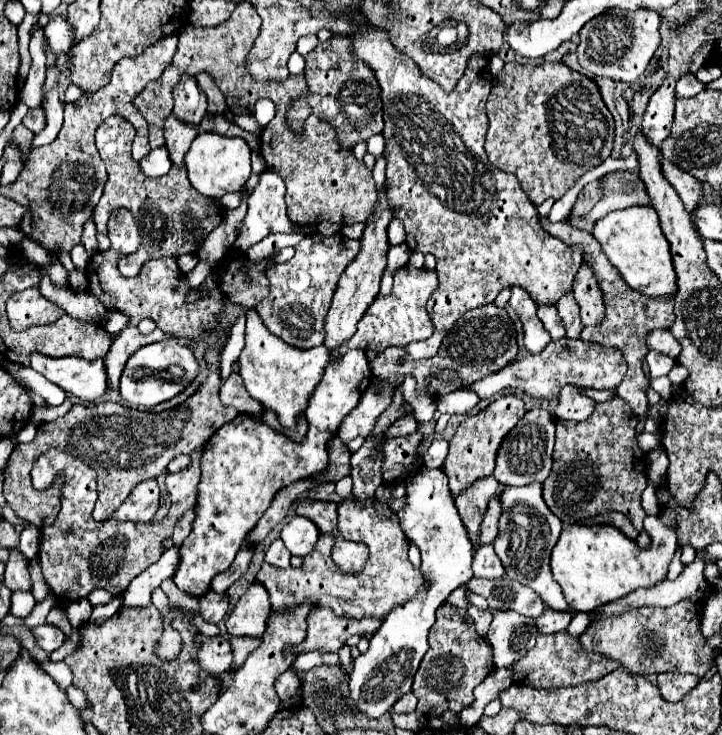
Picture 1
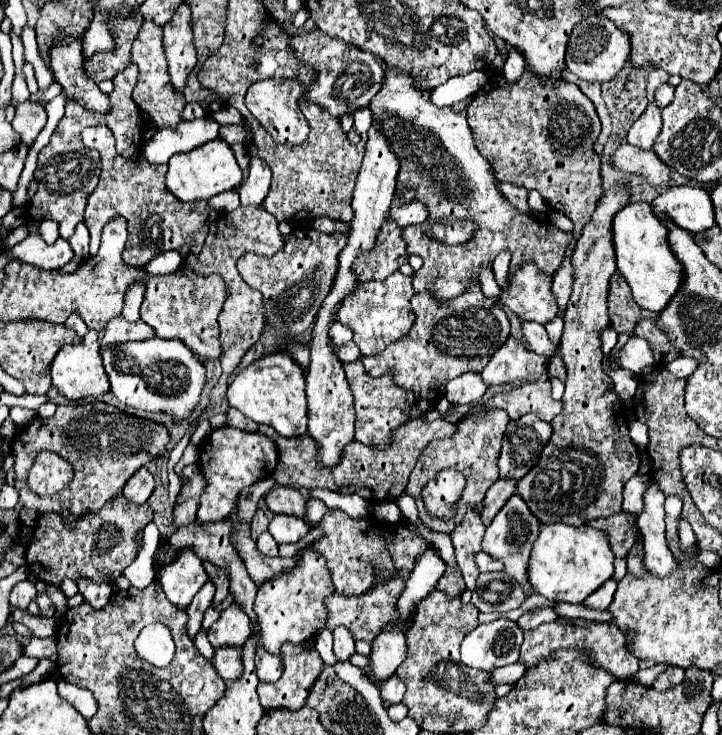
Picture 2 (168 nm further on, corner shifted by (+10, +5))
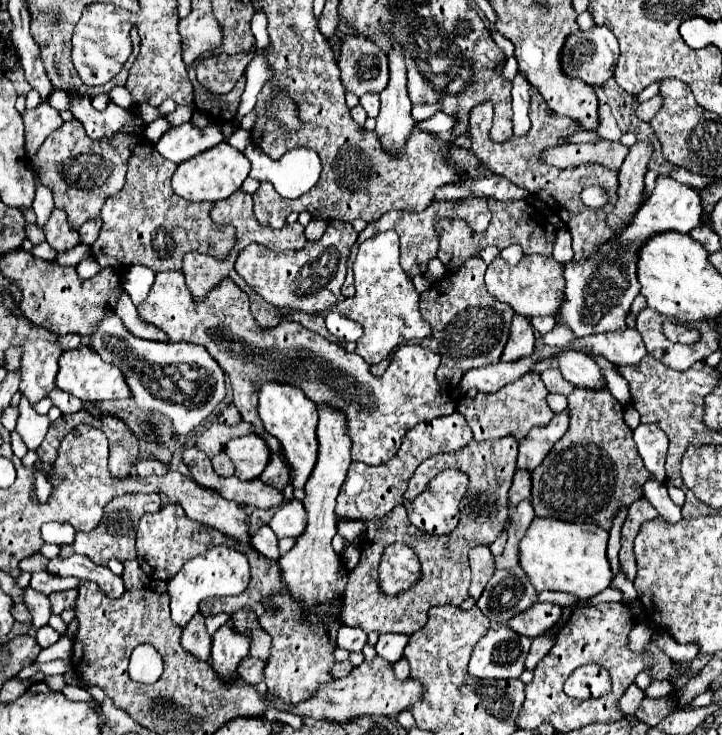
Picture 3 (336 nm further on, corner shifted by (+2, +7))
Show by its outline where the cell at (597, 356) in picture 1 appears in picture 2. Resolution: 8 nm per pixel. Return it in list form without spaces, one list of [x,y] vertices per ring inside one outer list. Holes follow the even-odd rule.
[[[510,336],[508,342],[490,358],[488,366],[482,370],[480,376],[484,384],[490,388],[510,382],[538,380],[546,372],[548,372],[546,356],[530,352],[520,340]]]

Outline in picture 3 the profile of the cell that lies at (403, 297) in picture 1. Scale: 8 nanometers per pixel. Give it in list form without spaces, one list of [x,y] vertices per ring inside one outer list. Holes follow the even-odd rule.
[[[394,230],[382,232],[360,244],[358,256],[354,258],[354,278],[356,278],[356,296],[346,298],[336,304],[338,312],[364,328],[364,336],[356,342],[356,350],[368,364],[382,362],[394,348],[402,346],[408,340],[430,338],[432,328],[420,316],[418,302],[420,294],[414,284],[406,278],[400,268],[400,240]]]

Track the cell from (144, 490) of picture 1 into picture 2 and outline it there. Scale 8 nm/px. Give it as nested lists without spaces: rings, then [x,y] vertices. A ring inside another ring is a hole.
[[[140,468],[122,488],[122,496],[130,500],[132,504],[144,504],[154,490],[154,476],[148,472],[148,468]]]

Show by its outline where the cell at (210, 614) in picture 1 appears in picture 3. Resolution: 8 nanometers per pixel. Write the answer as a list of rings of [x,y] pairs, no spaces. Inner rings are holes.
[[[216,614],[216,616],[208,616],[206,618],[206,630],[210,632],[210,634],[214,634],[222,624],[226,624],[230,620],[230,616],[228,614]]]

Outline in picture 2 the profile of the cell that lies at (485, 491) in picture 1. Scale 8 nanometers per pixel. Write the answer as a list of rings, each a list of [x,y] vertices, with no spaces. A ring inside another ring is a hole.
[[[466,512],[458,528],[450,534],[454,550],[456,550],[456,560],[462,570],[464,582],[468,590],[474,590],[476,578],[478,578],[478,566],[474,564],[474,554],[480,552],[480,542],[484,536],[486,526],[482,524],[482,518],[478,512]]]

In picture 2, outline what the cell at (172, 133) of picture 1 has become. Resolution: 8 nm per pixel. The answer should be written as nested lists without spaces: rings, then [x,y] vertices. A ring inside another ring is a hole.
[[[152,22],[142,24],[142,30],[132,46],[132,62],[136,62],[140,68],[138,86],[134,88],[134,102],[138,104],[138,108],[146,110],[158,128],[178,128],[178,124],[182,122],[182,110],[186,106],[186,100],[170,84],[166,56],[164,56],[164,48],[162,48],[162,28],[160,26],[156,26]]]

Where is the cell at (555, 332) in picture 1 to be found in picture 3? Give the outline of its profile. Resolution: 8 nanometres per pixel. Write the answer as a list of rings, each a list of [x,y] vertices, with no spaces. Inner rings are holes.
[[[522,256],[522,260],[516,266],[508,266],[502,258],[496,258],[486,270],[488,292],[500,302],[510,304],[514,312],[524,314],[528,318],[556,314],[556,310],[562,304],[562,286],[562,266],[552,256]]]

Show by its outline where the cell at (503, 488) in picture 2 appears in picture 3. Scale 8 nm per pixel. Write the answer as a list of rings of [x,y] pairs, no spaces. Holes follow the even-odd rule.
[[[518,470],[514,474],[514,484],[510,488],[510,510],[516,508],[518,502],[530,498],[530,490],[532,490],[532,476],[528,470]]]

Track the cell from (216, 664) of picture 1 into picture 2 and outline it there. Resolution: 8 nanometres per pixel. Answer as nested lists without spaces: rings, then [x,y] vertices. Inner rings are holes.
[[[216,648],[212,664],[214,664],[218,676],[226,682],[236,680],[242,674],[242,662],[240,662],[238,648]]]

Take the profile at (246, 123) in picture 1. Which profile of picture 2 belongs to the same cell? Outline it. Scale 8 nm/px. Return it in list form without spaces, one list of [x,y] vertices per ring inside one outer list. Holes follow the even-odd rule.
[[[210,116],[202,120],[182,122],[178,130],[160,128],[154,132],[152,138],[144,142],[142,152],[150,164],[166,164],[172,154],[190,152],[202,146],[204,142],[218,138],[218,128],[220,124]]]

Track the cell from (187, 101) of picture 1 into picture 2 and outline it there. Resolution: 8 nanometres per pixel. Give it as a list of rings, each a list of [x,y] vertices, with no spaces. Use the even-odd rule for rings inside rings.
[[[182,2],[174,12],[172,20],[162,26],[164,30],[164,50],[168,60],[170,82],[176,92],[184,92],[186,80],[196,66],[196,52],[192,42],[190,8]]]

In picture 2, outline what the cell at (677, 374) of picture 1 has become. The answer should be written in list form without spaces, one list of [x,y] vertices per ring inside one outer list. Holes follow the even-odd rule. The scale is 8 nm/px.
[[[678,356],[678,358],[674,358],[672,362],[668,362],[668,364],[666,364],[666,370],[670,370],[670,374],[674,374],[676,378],[686,378],[688,374],[692,374],[692,372],[694,372],[696,364],[698,364],[698,362],[696,362],[694,358]]]

